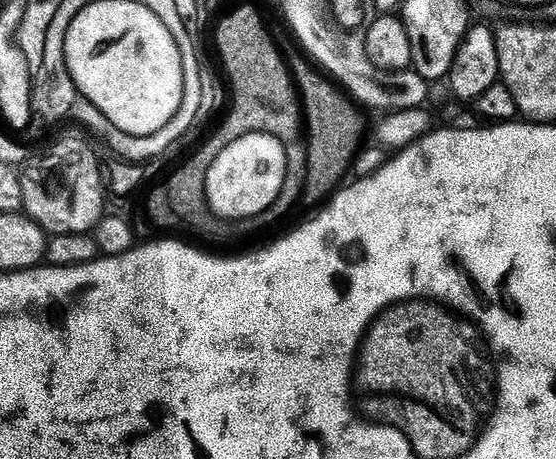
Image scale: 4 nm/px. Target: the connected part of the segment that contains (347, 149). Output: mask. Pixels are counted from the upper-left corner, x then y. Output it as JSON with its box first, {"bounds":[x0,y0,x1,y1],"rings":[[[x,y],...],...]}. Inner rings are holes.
{"bounds":[288,52,363,207],"rings":[[[301,52],[298,53],[289,54],[288,64],[301,108],[306,108],[304,129],[307,169],[313,173],[306,180],[301,200],[318,207],[343,184],[342,176],[351,172],[354,159],[363,148],[363,110],[325,72],[319,71]]]}

